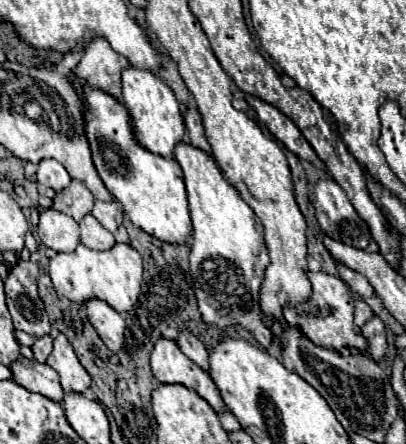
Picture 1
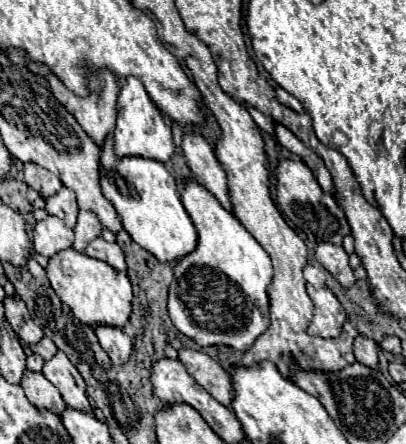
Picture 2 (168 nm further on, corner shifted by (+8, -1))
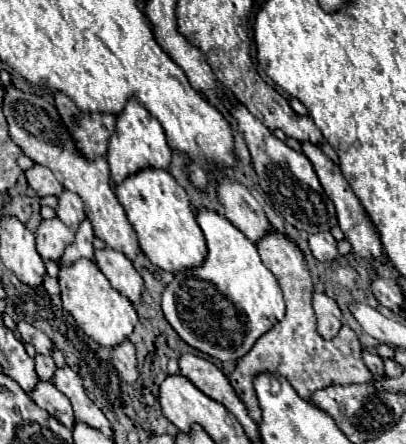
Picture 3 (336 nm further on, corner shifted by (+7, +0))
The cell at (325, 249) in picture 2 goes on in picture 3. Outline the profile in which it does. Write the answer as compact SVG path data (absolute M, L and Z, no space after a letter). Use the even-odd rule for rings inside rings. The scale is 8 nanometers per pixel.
M319 232L313 234L309 238L309 248L313 252L313 256L321 262L325 260L337 260L339 252L337 252L337 240L331 236L331 232Z

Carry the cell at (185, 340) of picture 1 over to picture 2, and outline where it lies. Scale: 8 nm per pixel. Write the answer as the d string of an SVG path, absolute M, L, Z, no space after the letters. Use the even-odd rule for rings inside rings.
M180 349L178 359L186 367L186 371L196 379L196 383L204 387L216 401L220 401L226 407L234 401L230 375L222 369L220 363L216 363L206 353L194 349Z

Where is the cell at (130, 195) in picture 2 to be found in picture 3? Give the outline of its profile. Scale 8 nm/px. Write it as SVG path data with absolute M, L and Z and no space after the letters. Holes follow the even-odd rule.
M143 168L115 186L115 196L139 238L141 252L159 268L177 272L199 266L207 254L203 232L195 220L193 206L185 190L167 170Z

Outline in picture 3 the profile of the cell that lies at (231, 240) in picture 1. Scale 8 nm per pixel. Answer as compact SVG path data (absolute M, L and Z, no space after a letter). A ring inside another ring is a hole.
M201 208L195 218L207 240L207 256L201 266L175 274L181 292L165 298L161 308L167 322L189 346L221 362L239 360L261 334L285 316L283 294L273 272L263 266L257 246L225 216Z

